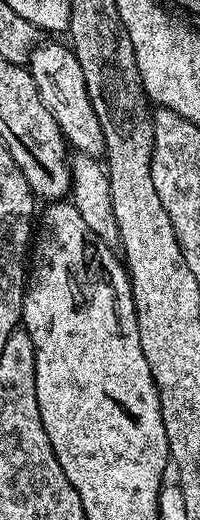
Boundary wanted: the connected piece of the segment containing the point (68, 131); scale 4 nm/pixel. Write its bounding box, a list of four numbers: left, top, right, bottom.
[29,42,103,155]

